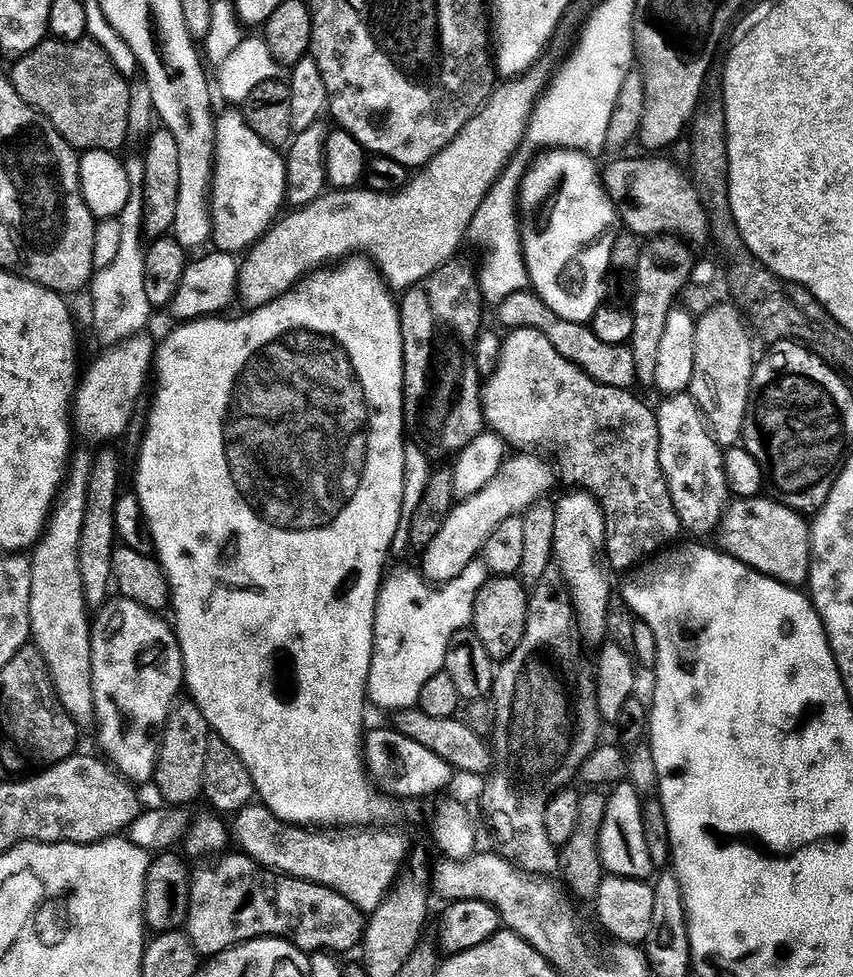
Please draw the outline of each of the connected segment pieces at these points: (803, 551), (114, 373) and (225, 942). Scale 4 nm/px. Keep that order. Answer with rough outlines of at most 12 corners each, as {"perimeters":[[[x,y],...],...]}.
{"perimeters":[[[737,499],[719,547],[803,589],[809,521],[779,499]],[[132,334],[83,373],[70,416],[77,437],[125,435],[154,362]],[[243,854],[191,877],[201,957],[279,938],[359,949],[366,916]]]}

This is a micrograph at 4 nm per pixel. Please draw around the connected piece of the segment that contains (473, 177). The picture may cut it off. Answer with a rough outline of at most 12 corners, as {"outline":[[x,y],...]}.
{"outline":[[544,62],[501,83],[399,192],[328,190],[239,265],[245,309],[319,260],[392,290],[449,263],[521,151]]}

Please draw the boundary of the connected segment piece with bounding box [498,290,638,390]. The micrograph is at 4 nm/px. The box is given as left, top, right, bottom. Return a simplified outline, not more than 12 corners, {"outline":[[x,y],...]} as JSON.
{"outline":[[531,290],[498,306],[505,329],[537,328],[598,383],[638,381],[629,345],[558,318]]}

